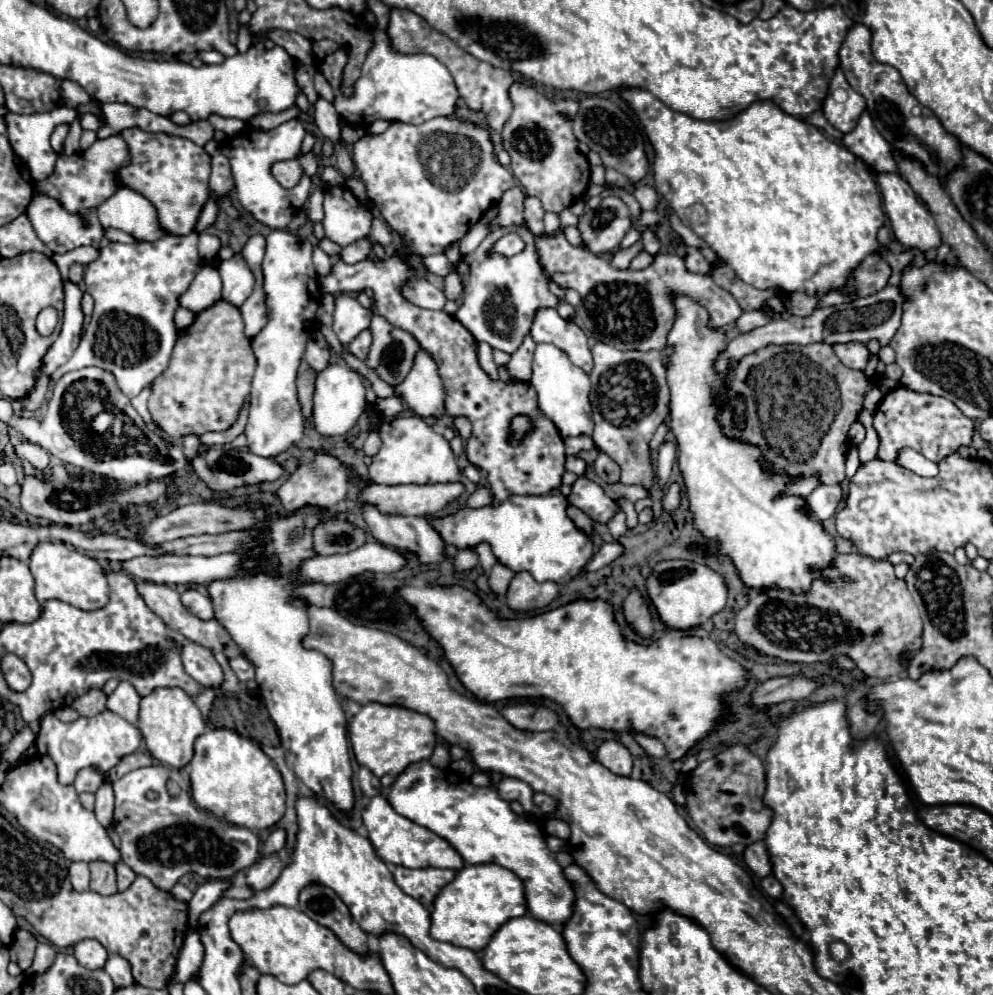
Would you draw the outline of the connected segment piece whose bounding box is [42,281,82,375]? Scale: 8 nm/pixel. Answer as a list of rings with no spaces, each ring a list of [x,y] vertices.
[[[66,281],[64,295],[66,295],[66,307],[64,307],[62,331],[60,331],[58,339],[50,345],[50,349],[42,361],[42,371],[46,375],[54,373],[60,365],[64,365],[72,357],[72,353],[78,347],[80,333],[82,333],[82,309],[80,309],[82,291],[78,285]]]

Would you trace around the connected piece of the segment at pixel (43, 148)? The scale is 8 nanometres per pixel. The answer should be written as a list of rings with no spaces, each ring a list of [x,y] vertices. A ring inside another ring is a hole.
[[[56,107],[48,113],[32,113],[32,115],[16,115],[16,113],[6,113],[6,127],[8,127],[8,137],[10,137],[10,145],[14,149],[14,153],[28,165],[30,175],[34,181],[44,181],[44,177],[48,177],[48,173],[52,173],[54,165],[56,165],[56,151],[50,147],[50,135],[54,131],[56,125],[60,123],[72,123],[76,119],[78,111],[70,109],[70,107]]]

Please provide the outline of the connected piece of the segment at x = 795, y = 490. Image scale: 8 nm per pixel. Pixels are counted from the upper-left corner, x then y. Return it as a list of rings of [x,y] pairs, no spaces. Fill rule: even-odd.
[[[810,477],[810,479],[798,479],[796,483],[788,483],[780,495],[794,495],[794,497],[806,497],[810,495],[814,489],[818,487],[818,479]]]

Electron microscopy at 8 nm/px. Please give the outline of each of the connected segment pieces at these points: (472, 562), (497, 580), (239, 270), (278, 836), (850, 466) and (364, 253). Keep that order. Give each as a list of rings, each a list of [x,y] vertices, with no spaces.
[[[464,549],[456,553],[456,569],[464,571],[464,569],[472,569],[478,565],[478,553],[474,549]]]
[[[496,563],[492,567],[492,571],[490,571],[490,587],[492,587],[492,591],[498,593],[498,595],[504,595],[508,585],[510,585],[510,581],[512,581],[512,577],[514,577],[512,569],[508,569],[506,565]]]
[[[234,255],[228,261],[220,261],[218,265],[220,277],[222,277],[222,299],[240,307],[254,287],[252,271],[248,269],[242,255]]]
[[[280,827],[280,829],[274,829],[272,833],[270,833],[270,837],[262,843],[262,849],[264,851],[260,851],[260,853],[278,853],[282,847],[284,847],[284,843],[286,843],[286,831]]]
[[[852,447],[847,454],[845,472],[847,478],[851,479],[860,466],[859,453],[857,447]]]
[[[364,237],[364,239],[354,241],[352,245],[344,247],[344,249],[340,251],[340,255],[342,255],[342,261],[344,261],[344,263],[358,263],[358,261],[362,261],[362,259],[368,259],[370,251],[372,251],[372,243],[370,243],[368,237]]]

